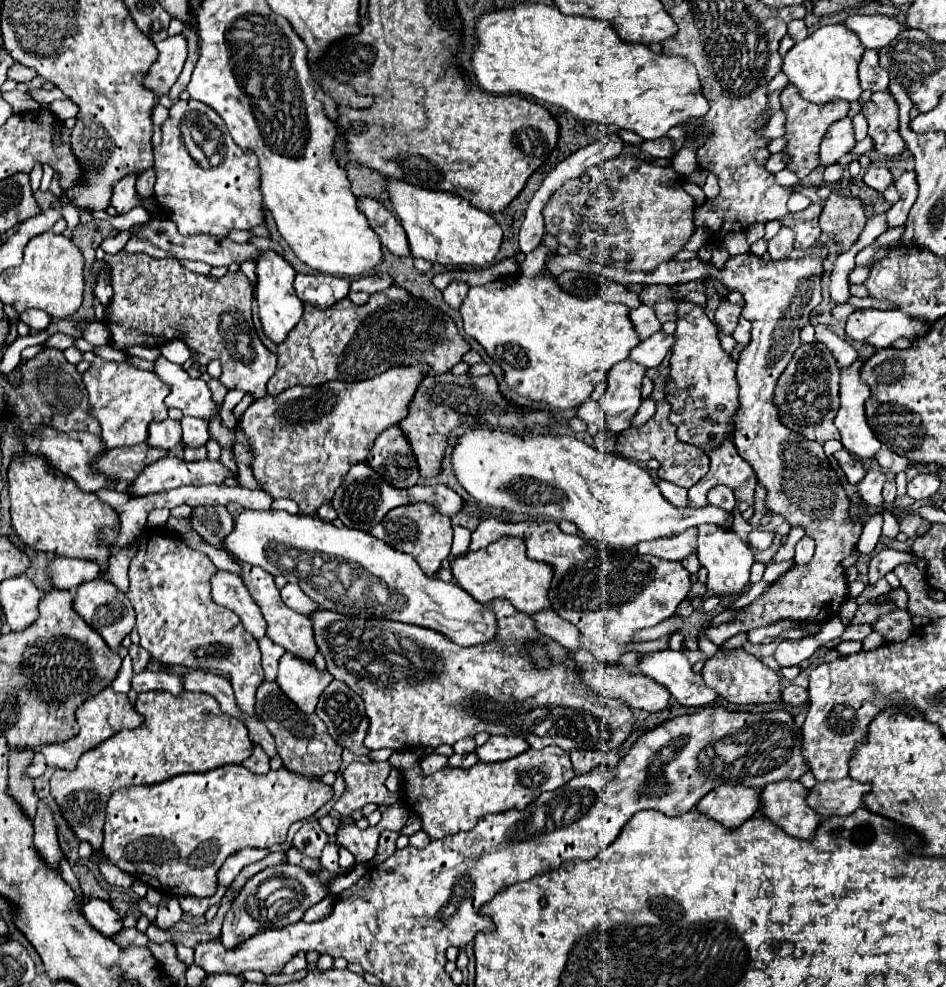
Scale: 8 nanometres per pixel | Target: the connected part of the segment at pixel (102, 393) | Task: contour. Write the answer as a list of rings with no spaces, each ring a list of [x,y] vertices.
[[[95,358],[91,368],[83,374],[83,382],[89,392],[89,402],[93,406],[91,414],[99,420],[107,448],[117,446],[133,446],[147,440],[147,426],[153,420],[165,420],[165,396],[169,394],[169,386],[147,370],[139,370],[129,364],[109,362],[103,358]]]

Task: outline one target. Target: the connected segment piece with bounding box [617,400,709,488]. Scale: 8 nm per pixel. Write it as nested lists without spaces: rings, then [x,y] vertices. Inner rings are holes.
[[[665,400],[657,402],[657,412],[651,416],[651,420],[639,428],[623,430],[617,436],[617,452],[629,460],[635,462],[647,462],[655,458],[659,462],[659,478],[669,480],[677,486],[691,488],[699,482],[699,478],[709,470],[709,458],[703,450],[693,450],[693,446],[685,446],[683,442],[677,442],[673,424],[669,422],[669,404]]]

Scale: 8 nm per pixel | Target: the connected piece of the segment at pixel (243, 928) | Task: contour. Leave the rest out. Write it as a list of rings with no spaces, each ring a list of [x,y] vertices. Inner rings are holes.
[[[277,864],[269,866],[261,872],[257,872],[253,878],[245,882],[241,892],[235,896],[231,910],[227,912],[223,920],[223,932],[221,932],[221,944],[225,948],[237,948],[241,942],[257,934],[265,928],[283,928],[293,922],[299,922],[307,908],[321,902],[323,898],[331,896],[329,882],[339,874],[331,874],[329,870],[321,868],[319,872],[309,872],[301,866],[293,864]]]

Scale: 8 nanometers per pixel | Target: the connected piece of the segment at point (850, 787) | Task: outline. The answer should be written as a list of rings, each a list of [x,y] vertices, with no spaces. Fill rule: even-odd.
[[[843,778],[841,782],[817,782],[811,788],[807,802],[823,818],[849,816],[863,806],[863,796],[871,790],[869,782]]]

